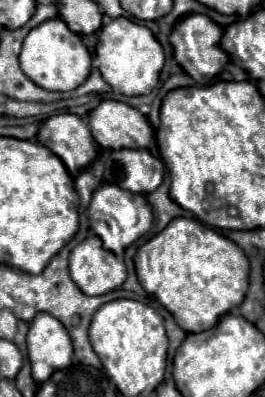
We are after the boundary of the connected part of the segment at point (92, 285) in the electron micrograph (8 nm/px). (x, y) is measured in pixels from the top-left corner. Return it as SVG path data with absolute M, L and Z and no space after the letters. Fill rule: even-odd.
M90 235L70 253L70 277L86 295L104 295L126 281L126 265L102 247L100 237Z

